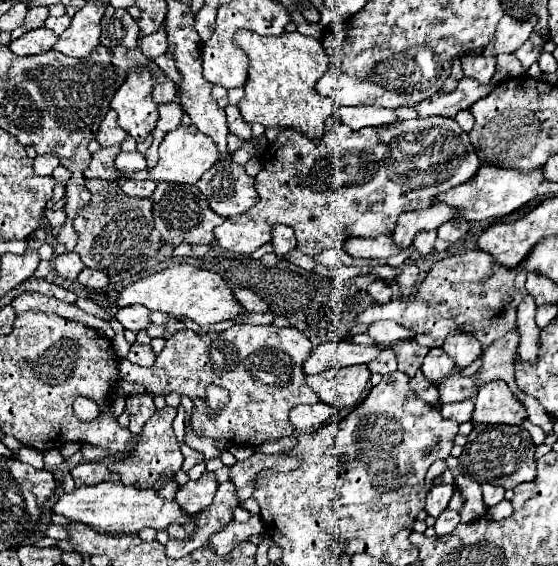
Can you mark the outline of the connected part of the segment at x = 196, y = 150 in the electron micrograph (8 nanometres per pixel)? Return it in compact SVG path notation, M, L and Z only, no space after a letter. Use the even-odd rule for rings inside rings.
M177 127L175 131L167 133L165 139L159 145L159 161L153 169L141 171L141 173L131 173L125 179L135 179L135 181L143 181L143 179L151 179L151 181L169 181L169 183L189 183L195 185L201 175L211 169L215 165L215 161L219 161L221 157L217 155L217 147L213 147L213 141L207 135L201 135L201 131L197 131L197 127Z

